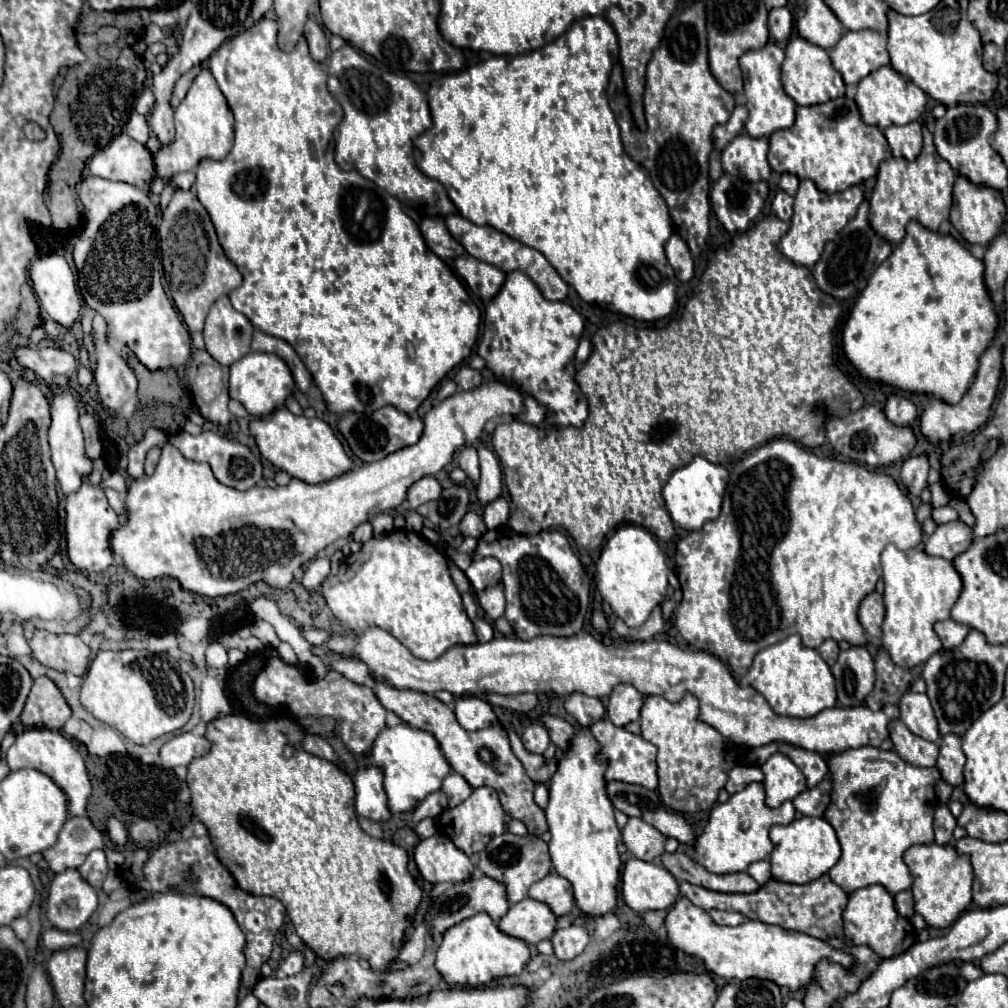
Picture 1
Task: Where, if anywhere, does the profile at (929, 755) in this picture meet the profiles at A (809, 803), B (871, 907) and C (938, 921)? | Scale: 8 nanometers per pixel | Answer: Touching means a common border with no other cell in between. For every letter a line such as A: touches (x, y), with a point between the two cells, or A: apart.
A: apart
B: apart
C: apart

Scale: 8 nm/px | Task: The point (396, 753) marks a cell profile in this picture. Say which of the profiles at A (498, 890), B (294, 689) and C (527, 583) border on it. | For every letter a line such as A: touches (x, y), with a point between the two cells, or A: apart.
A: apart
B: touches (339, 737)
C: apart

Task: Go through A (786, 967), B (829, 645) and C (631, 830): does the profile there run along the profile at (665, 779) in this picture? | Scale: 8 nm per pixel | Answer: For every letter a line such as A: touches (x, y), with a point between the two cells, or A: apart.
A: apart
B: apart
C: apart

